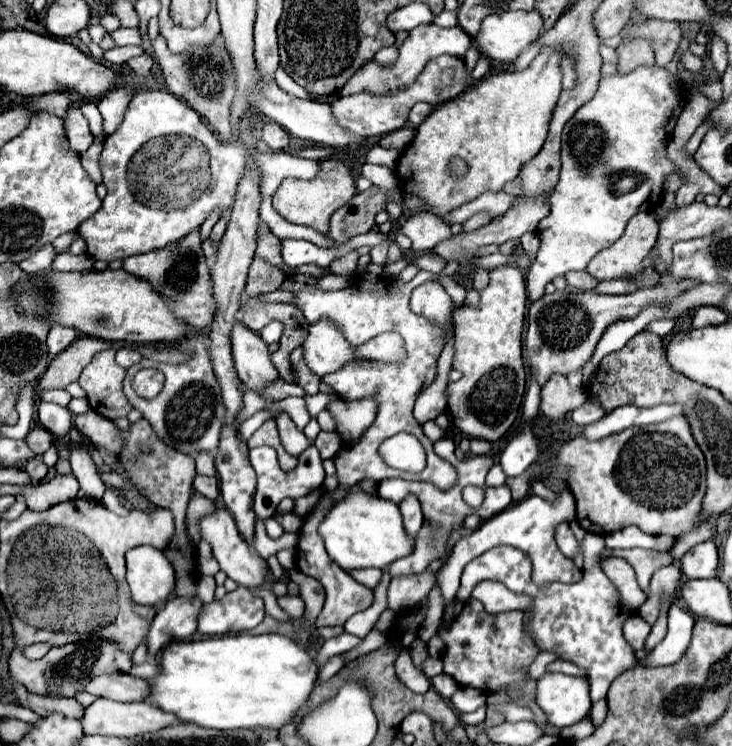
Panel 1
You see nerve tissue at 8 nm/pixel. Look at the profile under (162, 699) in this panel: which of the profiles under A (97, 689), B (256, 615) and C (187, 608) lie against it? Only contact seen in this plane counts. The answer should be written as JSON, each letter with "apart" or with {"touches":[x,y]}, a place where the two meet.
{"A":{"touches":[147,689]},"B":{"touches":[226,634]},"C":{"touches":[171,642]}}

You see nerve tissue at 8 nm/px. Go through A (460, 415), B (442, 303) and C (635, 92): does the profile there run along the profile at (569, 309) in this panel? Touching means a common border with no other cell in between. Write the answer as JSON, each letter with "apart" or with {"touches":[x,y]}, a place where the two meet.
{"A":{"touches":[524,328]},"B":"apart","C":{"touches":[538,299]}}

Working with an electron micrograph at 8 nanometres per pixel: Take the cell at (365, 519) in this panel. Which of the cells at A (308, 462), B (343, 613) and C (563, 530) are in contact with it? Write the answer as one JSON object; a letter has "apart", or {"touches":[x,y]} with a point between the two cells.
{"A":"apart","B":{"touches":[323,542]},"C":"apart"}

